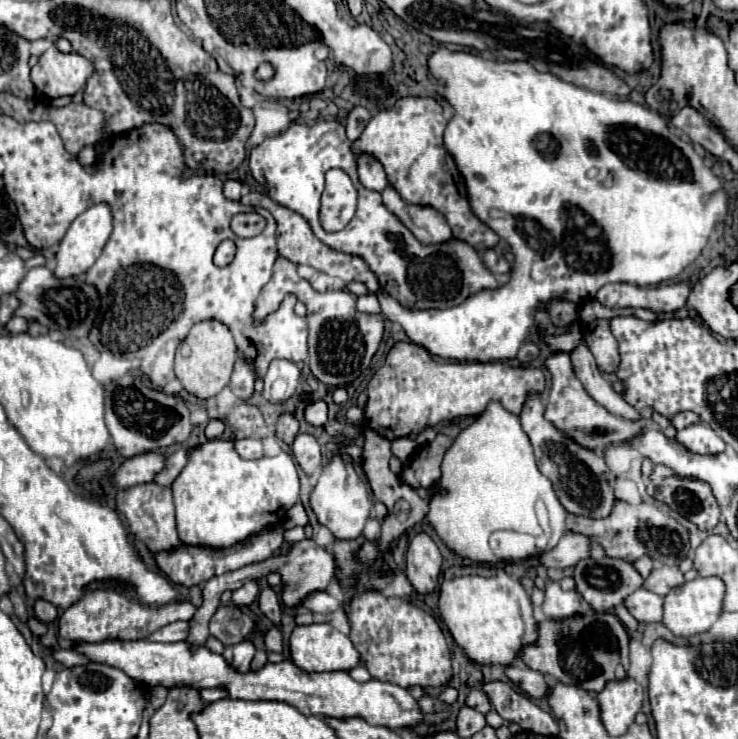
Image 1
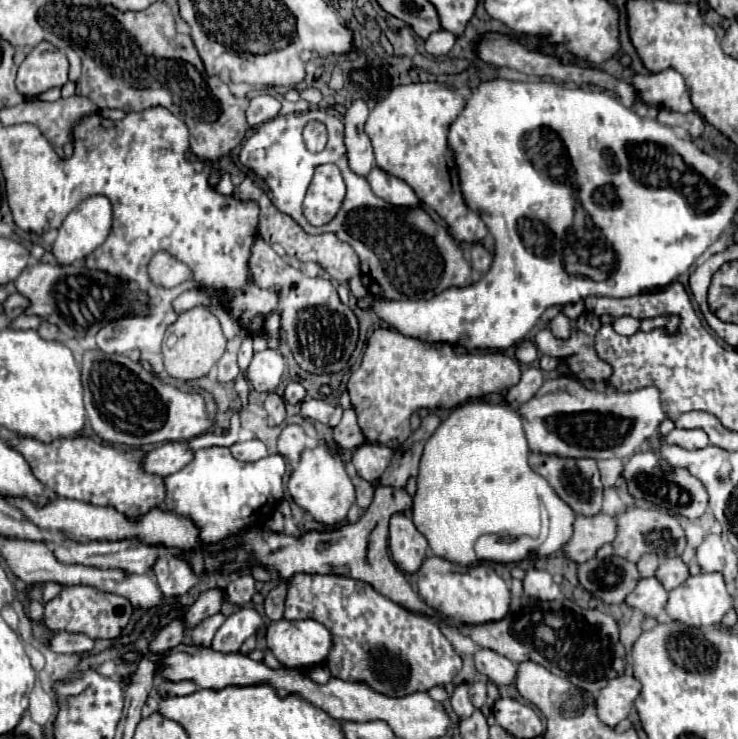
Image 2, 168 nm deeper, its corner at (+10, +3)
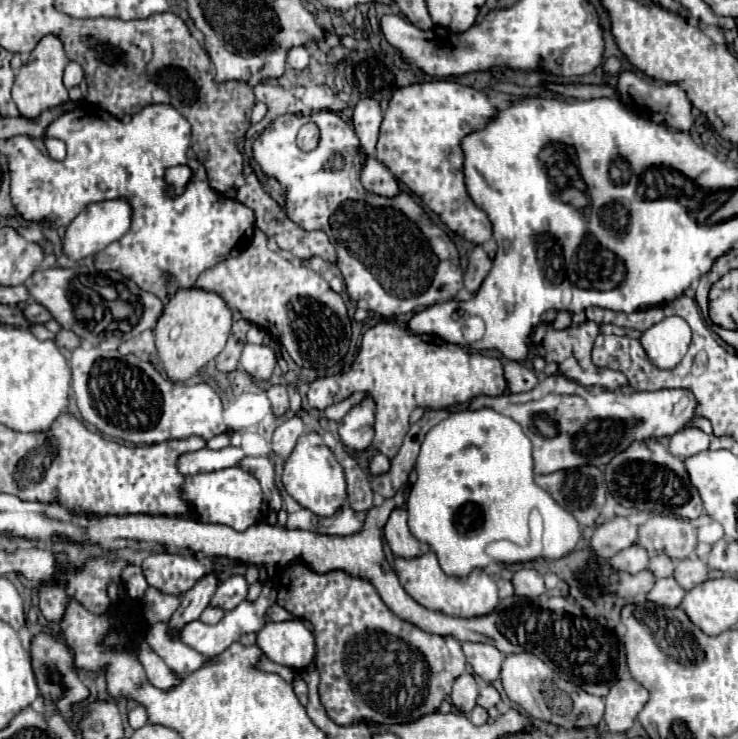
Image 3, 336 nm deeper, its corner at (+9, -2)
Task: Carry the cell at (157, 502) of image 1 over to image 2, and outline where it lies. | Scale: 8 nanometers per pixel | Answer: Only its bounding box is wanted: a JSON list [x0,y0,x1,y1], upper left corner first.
[8,436,164,516]

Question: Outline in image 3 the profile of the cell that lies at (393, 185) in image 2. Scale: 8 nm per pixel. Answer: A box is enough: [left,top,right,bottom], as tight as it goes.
[361,157,401,199]

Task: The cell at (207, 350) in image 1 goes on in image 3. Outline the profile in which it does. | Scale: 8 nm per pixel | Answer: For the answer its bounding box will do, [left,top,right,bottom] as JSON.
[155,289,231,381]

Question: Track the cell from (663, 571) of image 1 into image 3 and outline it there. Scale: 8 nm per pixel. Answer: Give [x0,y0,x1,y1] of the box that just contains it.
[673,557,709,591]

